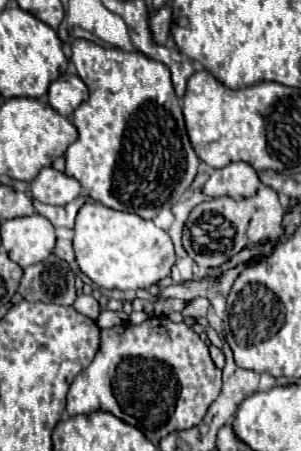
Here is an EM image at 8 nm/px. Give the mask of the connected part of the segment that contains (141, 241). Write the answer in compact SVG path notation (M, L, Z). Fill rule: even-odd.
M87 202L77 212L73 250L81 272L89 276L99 288L107 288L107 290L137 290L137 288L147 290L149 286L157 284L161 278L167 278L171 274L171 266L175 264L173 242L165 230L157 228L151 220L143 220L137 214L119 212L99 202Z

